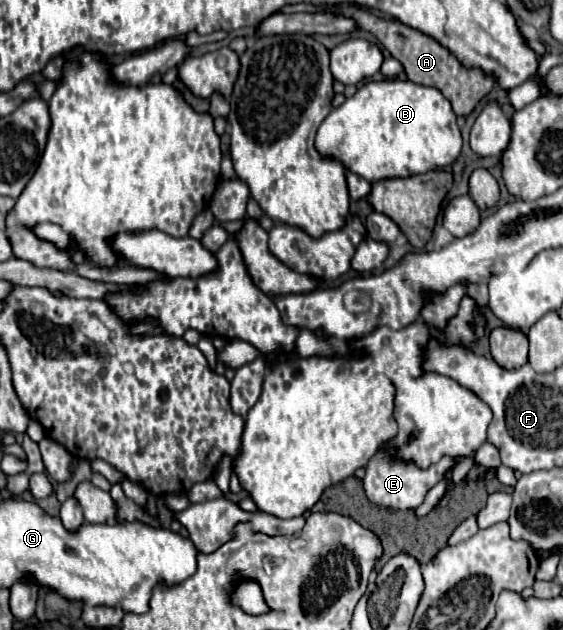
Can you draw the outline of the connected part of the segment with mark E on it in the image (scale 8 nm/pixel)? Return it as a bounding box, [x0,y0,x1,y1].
[363,451,455,511]

